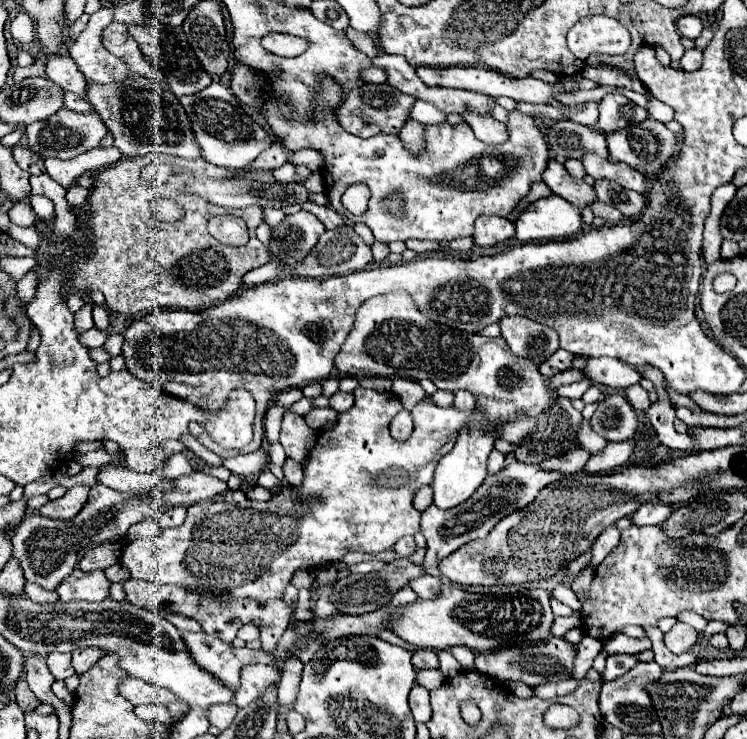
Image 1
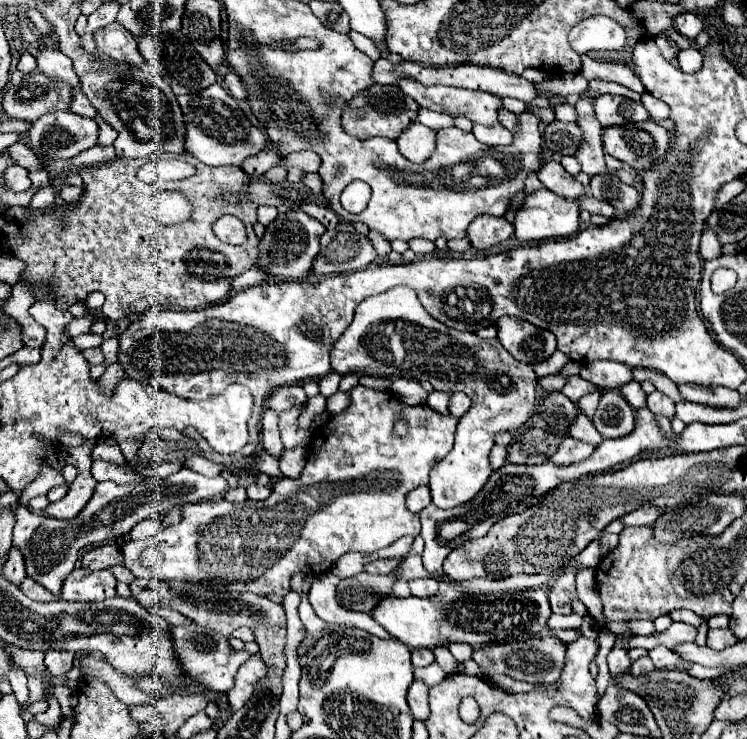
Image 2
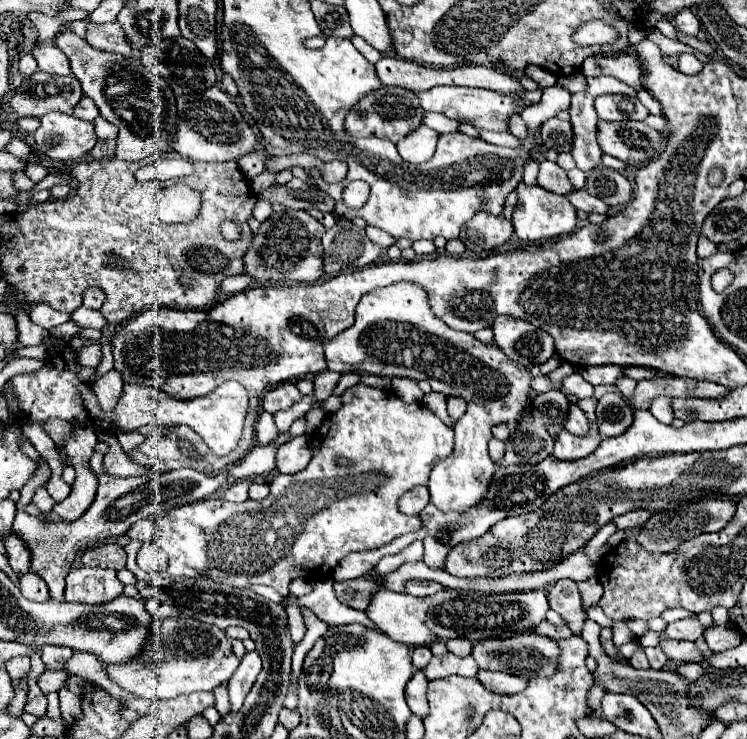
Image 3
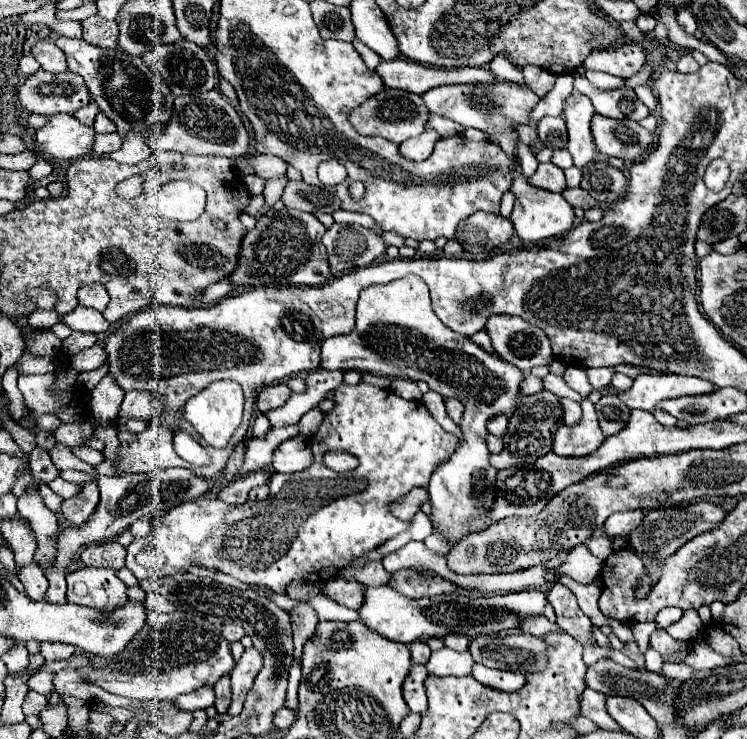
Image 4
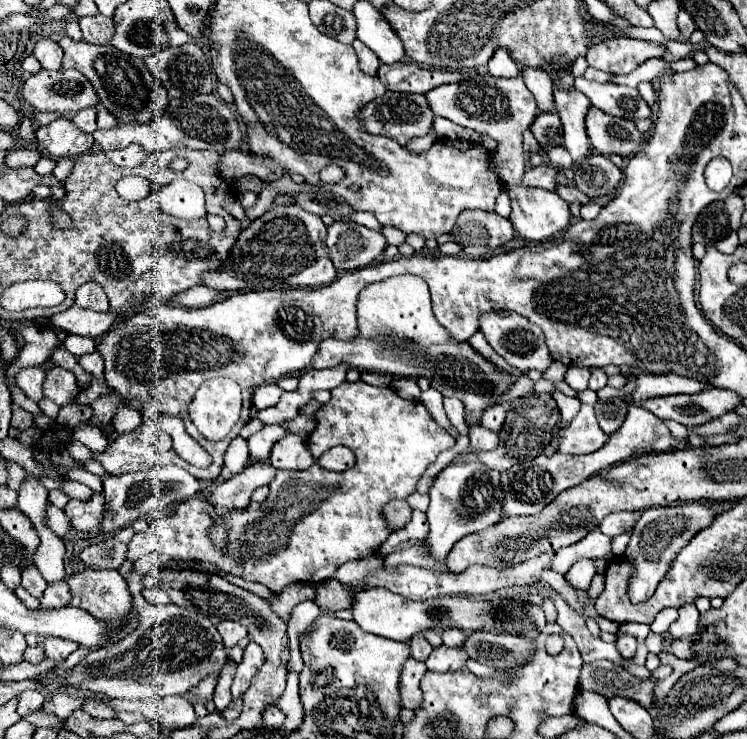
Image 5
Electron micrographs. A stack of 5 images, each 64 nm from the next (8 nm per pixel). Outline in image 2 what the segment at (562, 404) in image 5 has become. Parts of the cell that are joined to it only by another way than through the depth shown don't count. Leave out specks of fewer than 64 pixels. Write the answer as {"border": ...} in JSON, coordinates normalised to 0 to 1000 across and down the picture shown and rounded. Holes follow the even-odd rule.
{"border":[[[779,558],[771,560],[771,566],[768,566],[768,571],[763,574],[760,585],[763,585],[763,590],[768,590],[768,593],[774,593],[774,595],[782,595],[782,598],[790,598],[790,601],[795,601],[795,604],[801,604],[801,601],[806,598],[806,590],[803,590],[801,582],[795,579],[793,568],[784,566]]]}

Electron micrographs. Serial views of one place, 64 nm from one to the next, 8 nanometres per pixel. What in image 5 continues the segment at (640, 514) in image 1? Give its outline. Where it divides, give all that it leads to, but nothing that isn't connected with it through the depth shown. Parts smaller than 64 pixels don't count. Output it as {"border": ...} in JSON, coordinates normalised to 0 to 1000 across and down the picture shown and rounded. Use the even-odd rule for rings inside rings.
{"border":[[[822,693],[822,696],[814,696],[803,709],[801,709],[801,717],[809,720],[811,725],[822,728],[833,720],[841,720],[851,704],[857,701],[857,693]]]}

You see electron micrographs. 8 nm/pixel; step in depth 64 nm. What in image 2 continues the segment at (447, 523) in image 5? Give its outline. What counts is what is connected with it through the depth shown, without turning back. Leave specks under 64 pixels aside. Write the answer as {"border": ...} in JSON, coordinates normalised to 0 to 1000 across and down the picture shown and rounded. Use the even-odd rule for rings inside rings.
{"border":[[[530,387],[530,390],[522,390],[522,392],[511,395],[511,398],[487,403],[487,406],[479,411],[479,417],[477,417],[474,436],[471,436],[469,444],[455,455],[455,460],[444,468],[444,474],[442,474],[442,490],[444,490],[444,498],[447,498],[452,506],[466,506],[466,503],[474,506],[474,503],[477,503],[479,509],[485,509],[485,506],[493,506],[493,509],[522,509],[522,512],[541,509],[541,512],[560,514],[560,517],[562,517],[562,514],[573,514],[573,517],[581,522],[581,528],[592,528],[592,530],[621,530],[621,533],[632,541],[629,555],[613,568],[610,598],[608,598],[605,612],[602,612],[594,622],[589,622],[589,625],[578,633],[578,639],[576,639],[576,655],[573,655],[573,660],[576,660],[576,666],[578,666],[578,679],[581,679],[584,685],[589,685],[589,687],[610,687],[610,685],[618,685],[618,682],[624,682],[624,679],[629,679],[629,677],[637,674],[637,668],[648,660],[648,655],[653,652],[653,647],[656,647],[656,641],[659,641],[659,631],[656,631],[656,625],[653,625],[653,614],[656,614],[656,606],[659,606],[659,601],[661,601],[661,590],[664,590],[667,585],[677,585],[677,582],[691,582],[691,579],[696,579],[696,576],[712,563],[715,549],[718,549],[718,544],[720,544],[720,530],[726,530],[726,528],[720,525],[720,509],[715,506],[712,493],[701,493],[701,490],[688,487],[688,484],[667,465],[664,457],[661,457],[661,460],[648,460],[648,457],[643,457],[643,455],[637,455],[637,452],[632,452],[632,449],[610,449],[610,447],[594,441],[592,436],[586,436],[584,430],[578,430],[578,428],[570,422],[570,417],[568,417],[568,414],[562,411],[562,406],[560,406],[557,392],[549,390],[549,387]]]}

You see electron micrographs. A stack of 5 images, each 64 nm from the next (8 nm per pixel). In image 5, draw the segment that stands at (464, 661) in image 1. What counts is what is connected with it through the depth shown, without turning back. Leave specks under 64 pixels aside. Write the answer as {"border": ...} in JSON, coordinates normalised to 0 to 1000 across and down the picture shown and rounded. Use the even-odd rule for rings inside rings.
{"border":[[[597,850],[597,853],[592,853],[592,866],[602,877],[616,877],[618,869],[624,866],[624,855],[618,855],[613,850]]]}

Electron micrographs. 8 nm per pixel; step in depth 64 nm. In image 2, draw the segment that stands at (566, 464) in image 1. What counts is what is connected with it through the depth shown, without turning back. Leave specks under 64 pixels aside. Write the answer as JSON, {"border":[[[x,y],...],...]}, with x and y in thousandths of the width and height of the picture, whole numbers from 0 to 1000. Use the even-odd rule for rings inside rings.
{"border":[[[755,590],[750,606],[736,620],[742,628],[768,628],[776,622],[784,622],[795,612],[795,604],[779,595],[771,595],[766,590]]]}

